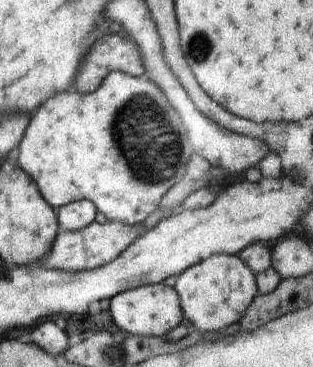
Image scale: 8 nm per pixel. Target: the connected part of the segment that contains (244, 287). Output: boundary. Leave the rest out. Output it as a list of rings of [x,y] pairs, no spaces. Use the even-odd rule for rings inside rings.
[[[217,253],[184,270],[173,287],[178,294],[182,313],[198,330],[214,332],[240,322],[260,293],[255,274],[238,255]]]

